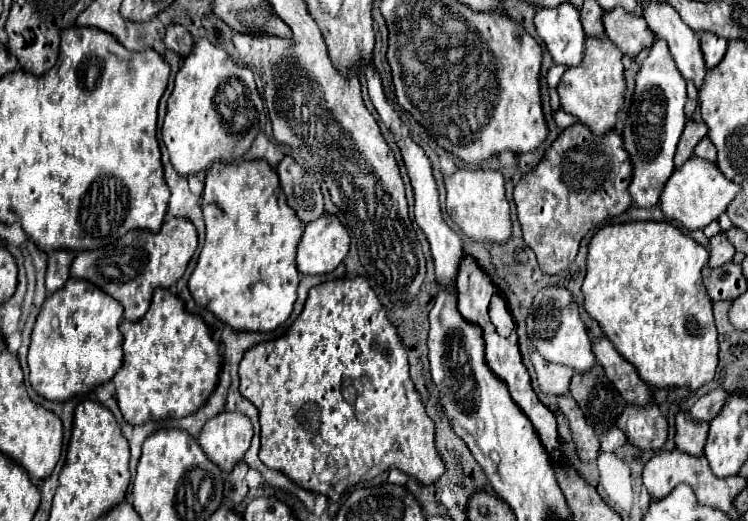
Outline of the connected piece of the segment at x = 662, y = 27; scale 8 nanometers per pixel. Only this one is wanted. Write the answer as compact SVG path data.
M649 1L647 5L643 5L643 17L647 19L647 25L653 29L653 33L669 43L671 55L673 55L673 59L677 63L677 69L685 77L685 81L693 81L693 85L699 91L701 83L705 83L705 73L707 73L705 59L703 59L701 47L699 47L699 35L689 25L685 25L683 19L679 17L679 13L673 7L669 7L667 3L651 3Z

